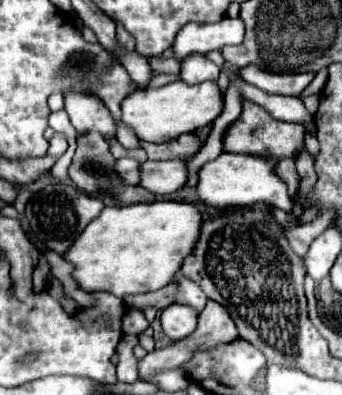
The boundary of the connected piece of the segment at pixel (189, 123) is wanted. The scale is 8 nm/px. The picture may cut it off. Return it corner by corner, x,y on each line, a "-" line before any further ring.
184,81
168,83
160,89
138,89
122,101
122,121
130,125
138,139
150,143
164,143
180,137
182,133
194,133
210,125
224,109
224,91
216,81
204,81
200,85
188,85

